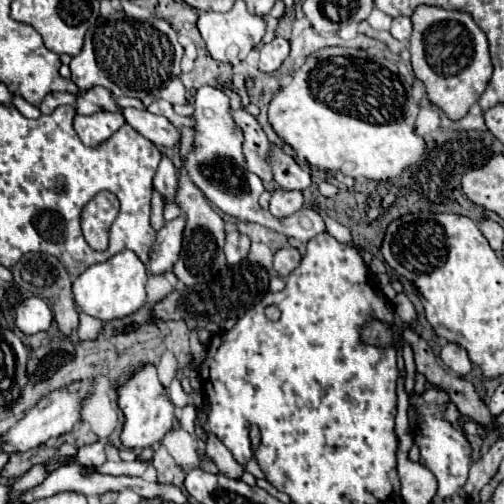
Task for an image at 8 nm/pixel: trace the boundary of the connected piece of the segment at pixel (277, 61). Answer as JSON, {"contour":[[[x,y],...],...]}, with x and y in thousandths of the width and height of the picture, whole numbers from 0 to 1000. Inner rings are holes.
{"contour":[[[548,71],[536,87],[524,87],[516,95],[516,119],[512,119],[512,135],[520,143],[548,143],[556,135],[556,127],[563,123],[563,115],[571,111],[575,103],[575,87]]]}

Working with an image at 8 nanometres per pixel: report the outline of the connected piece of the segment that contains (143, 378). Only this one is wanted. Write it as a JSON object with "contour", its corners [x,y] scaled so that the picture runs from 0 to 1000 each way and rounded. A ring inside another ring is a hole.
{"contour":[[[286,726],[270,746],[262,746],[238,774],[234,774],[234,802],[250,825],[250,841],[242,849],[238,873],[246,889],[282,893],[290,885],[313,881],[329,857],[341,853],[345,841],[345,806],[333,790],[329,770],[317,762],[306,726]]]}

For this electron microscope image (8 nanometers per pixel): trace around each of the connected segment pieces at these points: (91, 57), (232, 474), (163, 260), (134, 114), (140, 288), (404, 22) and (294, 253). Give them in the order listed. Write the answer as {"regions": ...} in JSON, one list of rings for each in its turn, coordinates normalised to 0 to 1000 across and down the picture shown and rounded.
{"regions":[[[[230,24],[206,40],[194,40],[171,63],[163,103],[139,123],[139,159],[159,183],[206,171],[226,190],[266,190],[282,198],[298,187],[313,190],[302,175],[321,175],[341,151],[353,151],[349,119],[349,95],[337,83],[337,71],[313,63],[298,44],[278,44]]],[[[413,865],[409,873],[409,901],[429,917],[429,925],[437,929],[440,940],[448,940],[452,948],[476,952],[484,940],[484,929],[464,913],[464,905],[456,901],[456,893],[425,865]]],[[[353,429],[341,440],[329,440],[329,448],[313,460],[310,484],[298,500],[298,544],[321,544],[329,536],[341,536],[345,520],[353,516],[357,492],[361,492],[361,456],[365,456],[365,429]]],[[[246,214],[246,234],[258,250],[266,250],[282,270],[290,270],[310,290],[345,294],[357,282],[357,258],[337,246],[333,234],[298,226],[294,218],[270,218],[270,214]]],[[[262,496],[234,500],[226,512],[175,528],[143,563],[147,599],[167,623],[179,623],[198,635],[226,635],[270,619],[290,595],[290,528],[274,516]]],[[[806,32],[782,36],[774,63],[778,63],[778,71],[790,75],[790,79],[810,79],[813,67],[817,67],[817,44],[813,44],[813,36],[806,36]]],[[[567,488],[544,504],[544,536],[552,540],[552,548],[567,552],[591,528],[595,516],[595,500],[579,488]]]]}

